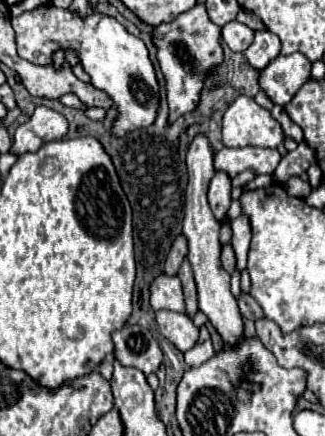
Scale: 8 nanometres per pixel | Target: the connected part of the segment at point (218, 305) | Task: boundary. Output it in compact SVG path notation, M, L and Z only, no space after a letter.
M198 135L188 149L188 187L186 187L186 205L184 205L184 237L188 241L188 261L194 271L196 287L198 287L198 309L204 311L216 331L222 335L226 345L234 345L242 335L242 315L238 311L238 303L230 291L230 275L220 265L220 221L214 219L210 211L206 193L208 183L214 177L216 169L212 165L212 149L204 135Z

